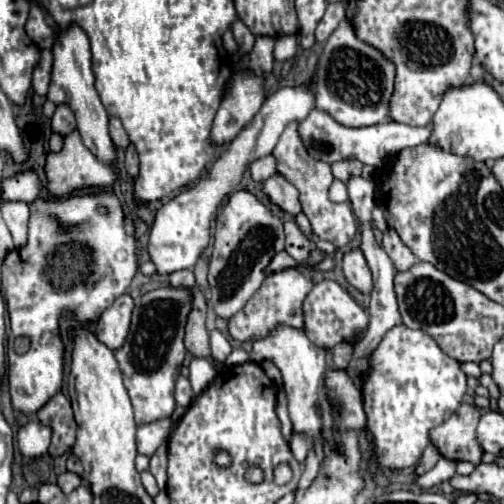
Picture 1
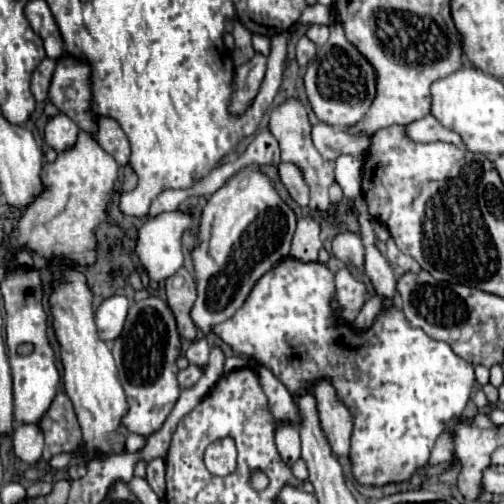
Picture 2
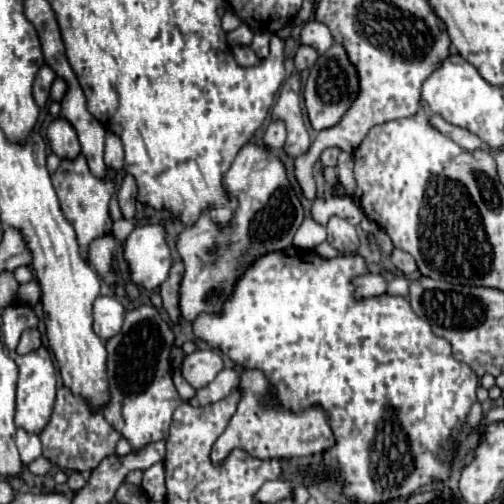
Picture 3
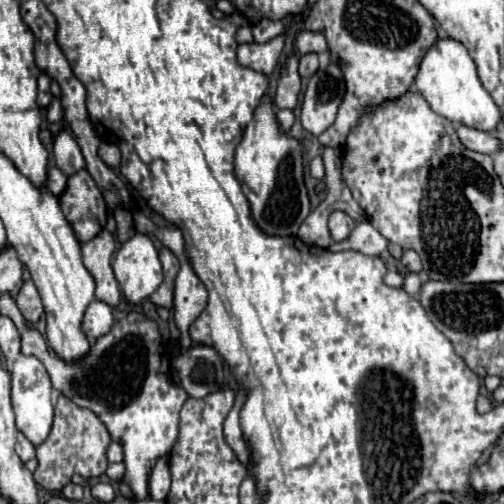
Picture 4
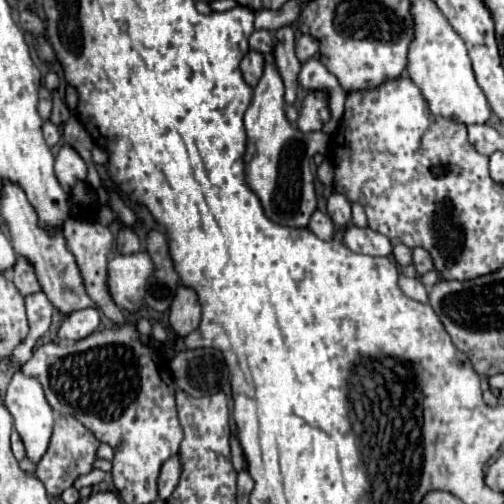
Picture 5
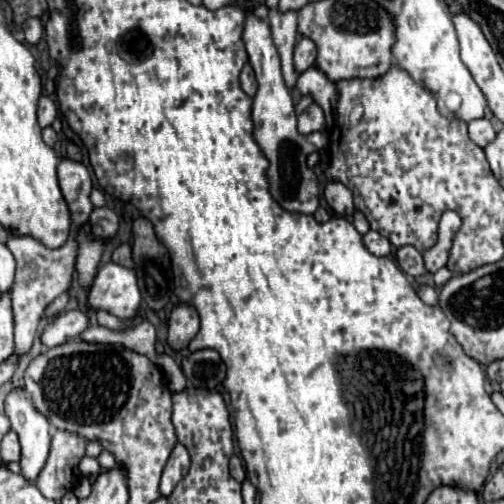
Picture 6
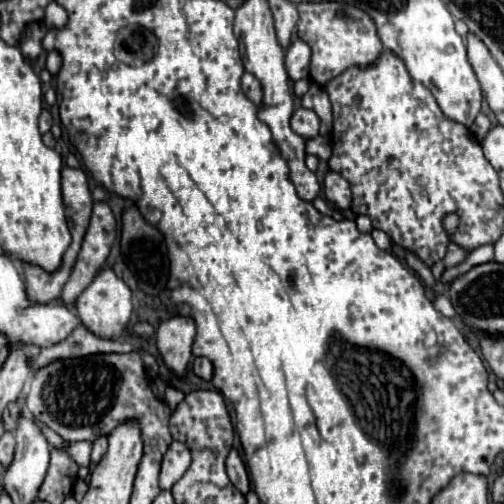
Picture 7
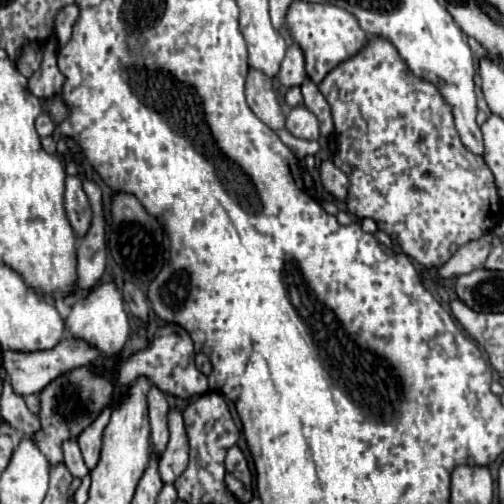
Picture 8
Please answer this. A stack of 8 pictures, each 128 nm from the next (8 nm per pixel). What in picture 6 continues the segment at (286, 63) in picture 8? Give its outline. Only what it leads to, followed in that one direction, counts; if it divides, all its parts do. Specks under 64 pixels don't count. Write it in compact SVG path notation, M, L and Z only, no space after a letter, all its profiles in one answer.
M300 38L294 48L294 68L298 74L306 72L316 60L316 46L310 38Z

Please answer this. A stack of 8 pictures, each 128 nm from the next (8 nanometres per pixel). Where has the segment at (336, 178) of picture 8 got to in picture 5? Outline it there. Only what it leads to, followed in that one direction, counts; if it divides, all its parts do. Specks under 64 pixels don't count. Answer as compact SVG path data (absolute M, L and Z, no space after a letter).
M332 192L328 196L328 214L332 218L332 222L336 226L348 226L350 218L352 218L352 210L350 210L350 200L344 194Z

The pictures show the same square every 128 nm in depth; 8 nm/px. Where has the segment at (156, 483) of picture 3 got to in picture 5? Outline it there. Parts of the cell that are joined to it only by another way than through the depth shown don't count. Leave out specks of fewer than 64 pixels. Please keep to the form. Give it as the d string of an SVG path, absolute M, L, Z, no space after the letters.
M174 454L162 464L160 478L158 478L158 492L172 492L178 486L180 474L182 474L182 462L180 456Z

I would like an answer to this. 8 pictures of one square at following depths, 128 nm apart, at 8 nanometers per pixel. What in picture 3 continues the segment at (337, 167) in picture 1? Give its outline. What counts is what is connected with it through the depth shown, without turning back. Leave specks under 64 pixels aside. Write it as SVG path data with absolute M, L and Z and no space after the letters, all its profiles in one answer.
M340 152L340 158L338 158L338 180L344 186L346 194L352 196L354 180L352 180L352 154L350 152Z

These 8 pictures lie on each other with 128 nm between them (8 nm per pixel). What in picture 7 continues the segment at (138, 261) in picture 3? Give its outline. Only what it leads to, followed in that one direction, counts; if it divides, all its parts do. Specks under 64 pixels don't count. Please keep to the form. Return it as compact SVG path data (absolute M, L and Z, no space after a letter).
M104 268L98 272L94 282L78 296L76 314L80 322L96 336L104 336L106 340L116 340L124 334L130 316L132 316L132 292L130 288L114 274L114 270Z

